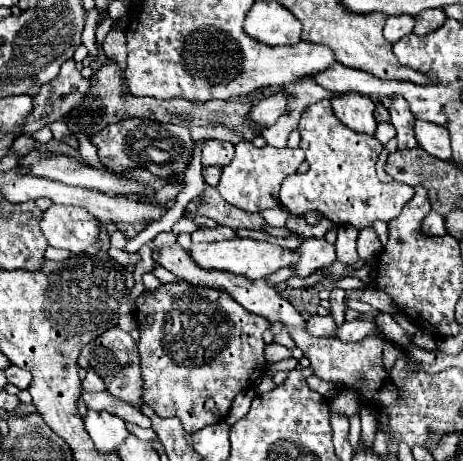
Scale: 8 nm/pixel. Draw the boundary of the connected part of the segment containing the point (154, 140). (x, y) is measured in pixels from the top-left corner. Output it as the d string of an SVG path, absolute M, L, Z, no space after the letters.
M122 119L118 123L108 125L100 133L92 135L92 145L98 149L100 163L116 173L122 173L130 167L142 167L152 171L158 177L172 177L176 173L184 173L186 165L192 157L194 141L190 139L186 125L172 125L172 123L160 123L152 119Z

